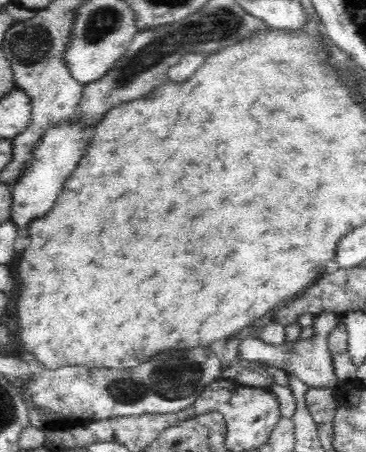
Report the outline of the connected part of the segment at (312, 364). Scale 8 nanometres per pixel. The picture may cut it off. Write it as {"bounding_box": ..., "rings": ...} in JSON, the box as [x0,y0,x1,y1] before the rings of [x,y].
{"bounding_box":[239,313,345,391],"rings":[[[320,313],[315,316],[314,337],[310,339],[300,338],[295,342],[286,342],[285,344],[274,345],[259,337],[254,338],[252,335],[247,336],[242,343],[240,343],[239,353],[242,358],[252,362],[263,362],[269,367],[274,367],[285,371],[289,375],[293,375],[296,379],[305,383],[308,388],[327,388],[332,391],[340,389],[345,381],[338,378],[336,370],[334,370],[333,354],[329,350],[327,339],[329,333],[338,325],[341,318],[335,313]]]}

